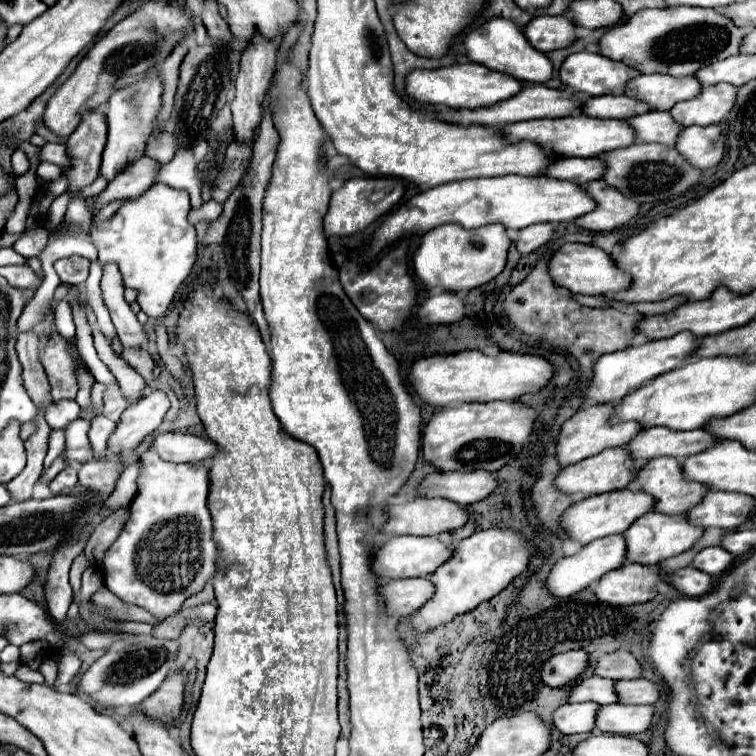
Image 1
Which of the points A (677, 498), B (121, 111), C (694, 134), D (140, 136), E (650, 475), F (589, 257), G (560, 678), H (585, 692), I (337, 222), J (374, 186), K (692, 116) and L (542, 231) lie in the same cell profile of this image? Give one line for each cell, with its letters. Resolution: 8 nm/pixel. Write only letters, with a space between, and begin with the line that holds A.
A E
B D
C
F
G
H
I J
K
L

